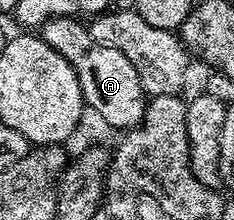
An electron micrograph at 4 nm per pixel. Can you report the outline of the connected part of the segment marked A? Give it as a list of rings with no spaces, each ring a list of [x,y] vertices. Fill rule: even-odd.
[[[53,17],[51,21],[39,26],[38,36],[78,75],[80,90],[84,96],[85,106],[92,109],[108,125],[113,125],[119,131],[127,131],[136,128],[144,120],[146,106],[146,94],[142,83],[138,79],[138,71],[122,51],[114,51],[114,47],[106,47],[98,43],[98,39],[92,37],[91,28],[83,25],[83,20],[76,17]]]

